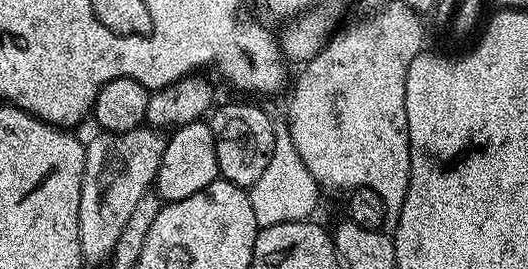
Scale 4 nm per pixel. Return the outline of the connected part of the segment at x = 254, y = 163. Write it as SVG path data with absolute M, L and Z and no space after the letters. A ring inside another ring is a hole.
M231 102L217 110L210 115L209 125L217 148L217 164L222 181L249 188L260 178L261 172L265 172L269 156L273 156L275 122L261 107L250 106L247 102Z

